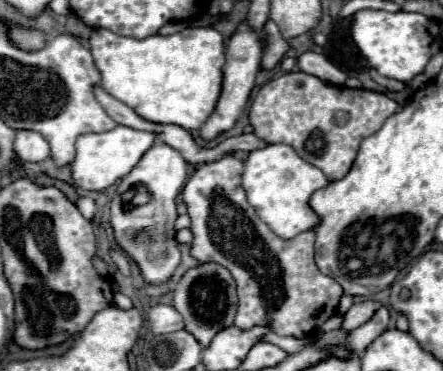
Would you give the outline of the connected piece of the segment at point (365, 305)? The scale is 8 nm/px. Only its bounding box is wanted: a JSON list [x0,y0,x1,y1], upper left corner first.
[343,299,381,331]

